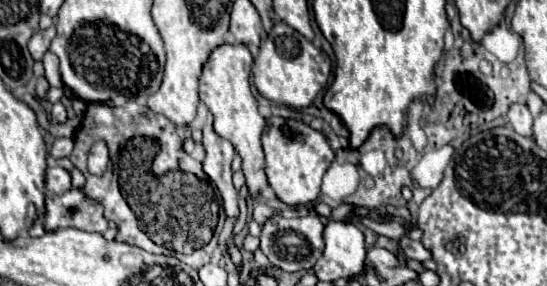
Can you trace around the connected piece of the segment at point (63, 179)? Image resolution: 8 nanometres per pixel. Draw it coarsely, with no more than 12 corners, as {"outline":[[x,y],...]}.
{"outline":[[58,165],[46,171],[46,189],[66,193],[70,173]]}

